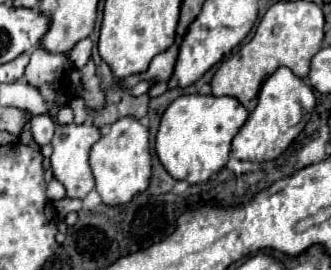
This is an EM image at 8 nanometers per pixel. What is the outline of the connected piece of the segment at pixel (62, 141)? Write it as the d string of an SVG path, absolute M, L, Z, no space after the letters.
M85 122L81 126L69 124L69 126L55 128L55 136L51 140L51 146L53 146L51 170L53 170L53 176L65 186L67 198L85 198L95 188L95 180L93 180L93 174L89 168L89 150L99 138L101 138L99 130L89 122Z

